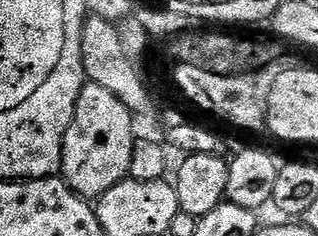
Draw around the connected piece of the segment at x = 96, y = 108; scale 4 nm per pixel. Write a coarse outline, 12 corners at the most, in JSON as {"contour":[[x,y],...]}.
{"contour":[[85,82],[64,182],[92,201],[129,178],[133,112]]}

